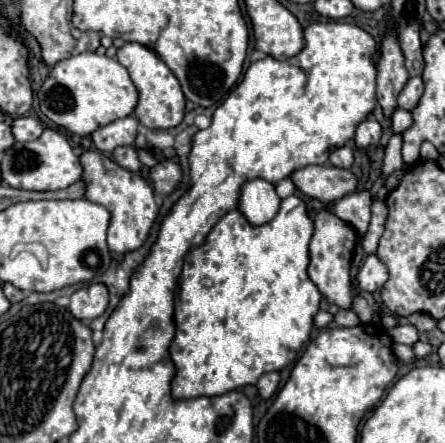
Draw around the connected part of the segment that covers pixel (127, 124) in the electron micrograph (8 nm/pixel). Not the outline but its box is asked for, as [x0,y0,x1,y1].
[91,116,139,154]

